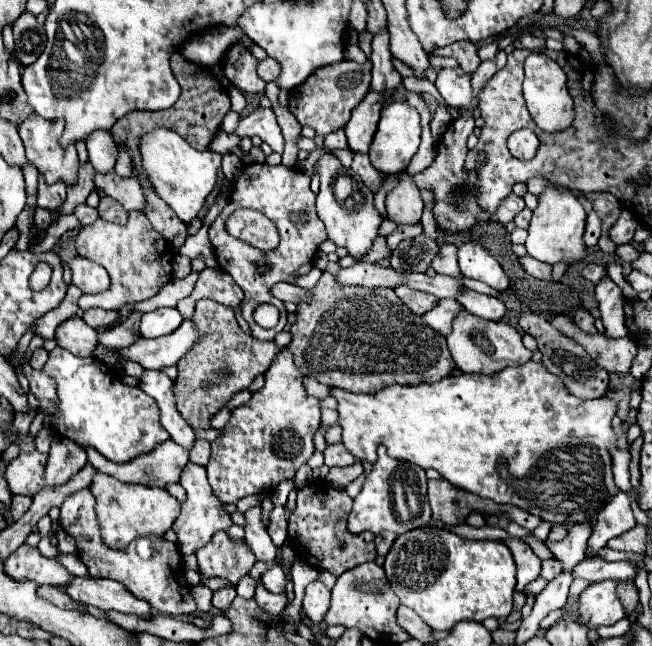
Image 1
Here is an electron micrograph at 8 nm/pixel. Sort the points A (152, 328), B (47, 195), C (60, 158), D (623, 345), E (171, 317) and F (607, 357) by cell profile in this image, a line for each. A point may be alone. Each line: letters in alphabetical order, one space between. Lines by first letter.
A E
B
C
D F

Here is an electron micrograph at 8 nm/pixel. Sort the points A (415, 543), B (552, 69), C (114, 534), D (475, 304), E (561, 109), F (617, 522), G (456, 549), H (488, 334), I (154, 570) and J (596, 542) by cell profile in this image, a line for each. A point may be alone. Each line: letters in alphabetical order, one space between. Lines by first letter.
A G
B E
C
D
F J
H
I

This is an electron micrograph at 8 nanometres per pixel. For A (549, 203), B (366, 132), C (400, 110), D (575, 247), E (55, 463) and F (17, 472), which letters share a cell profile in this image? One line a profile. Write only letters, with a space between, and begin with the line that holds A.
A D
B
C
E
F

